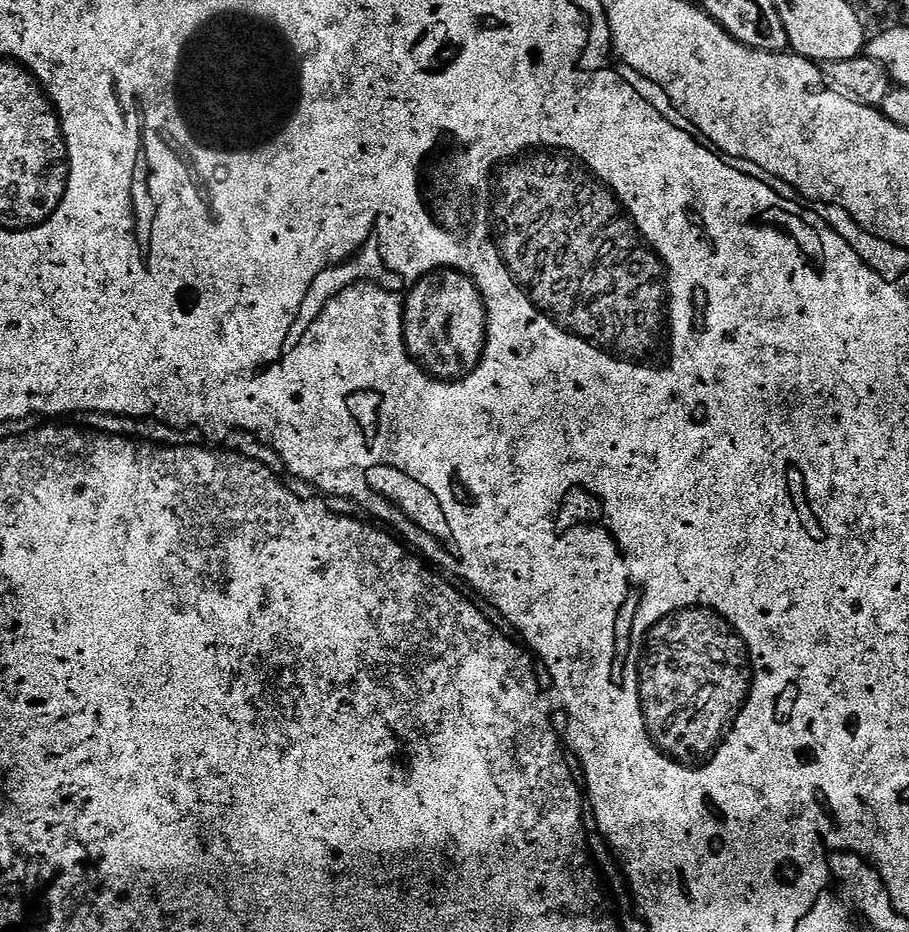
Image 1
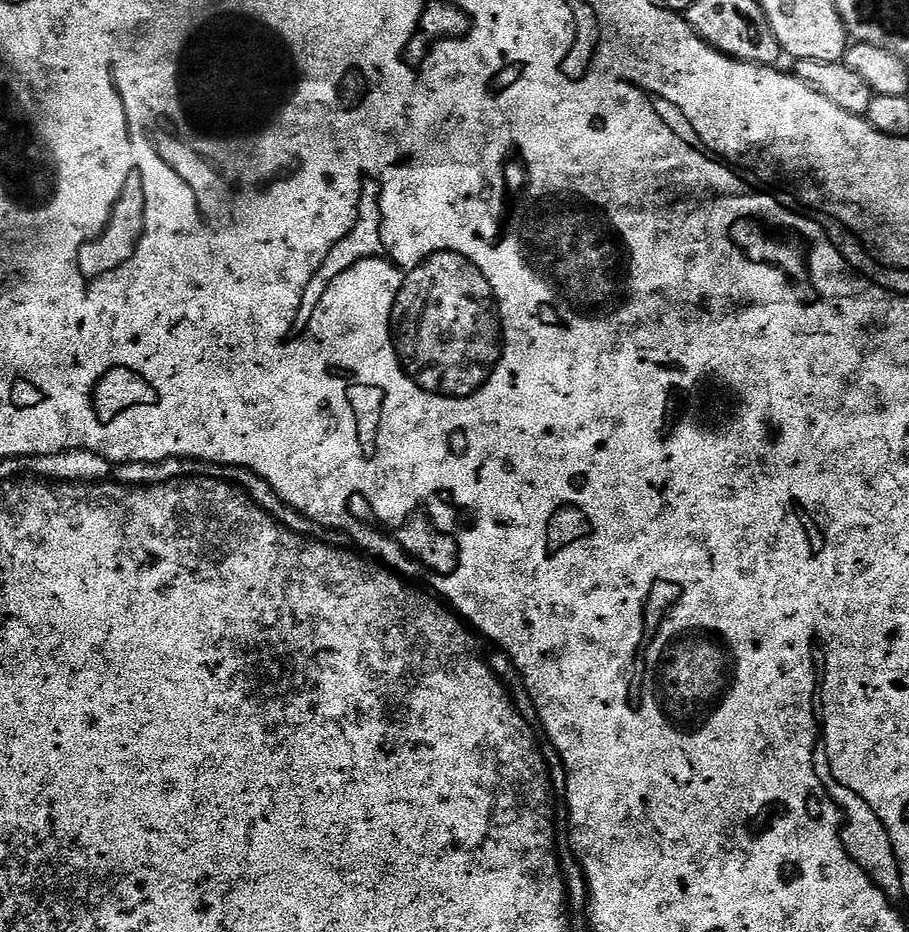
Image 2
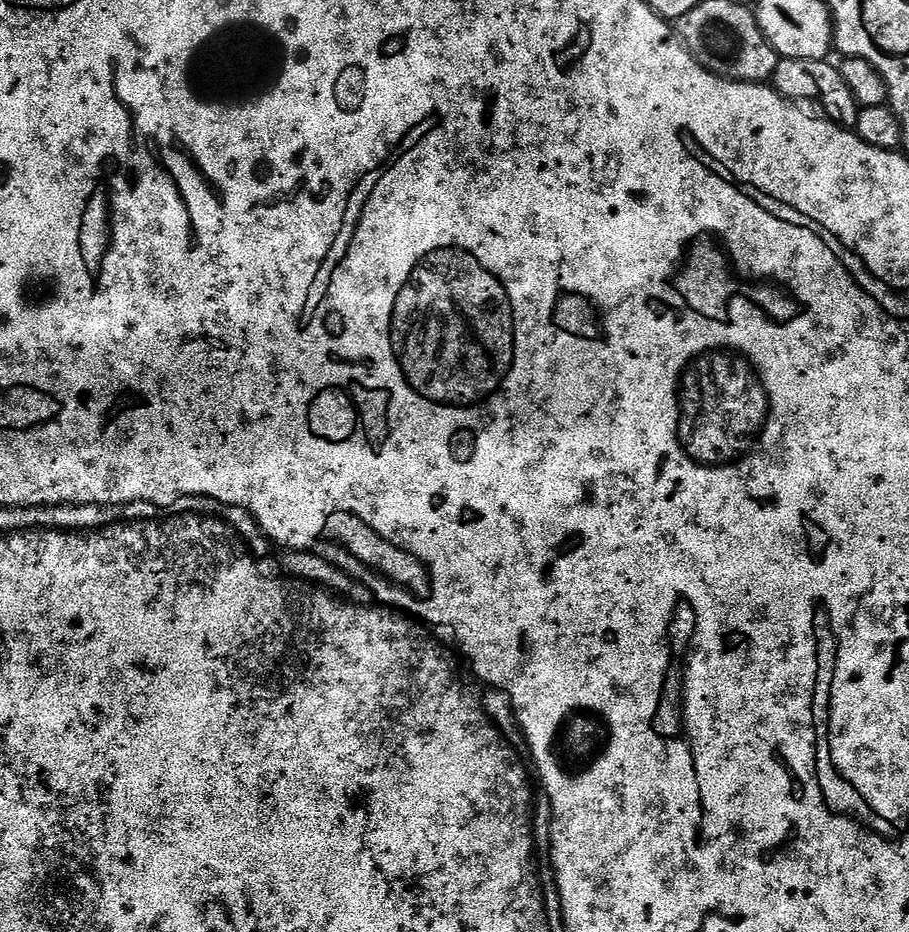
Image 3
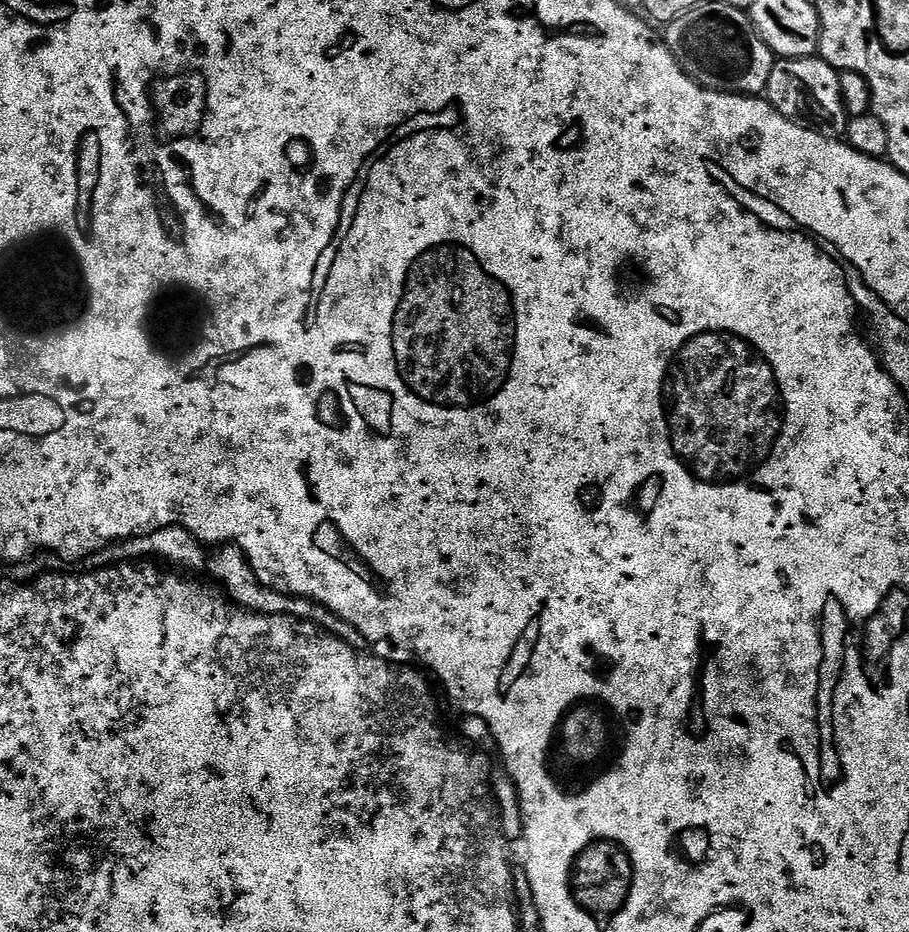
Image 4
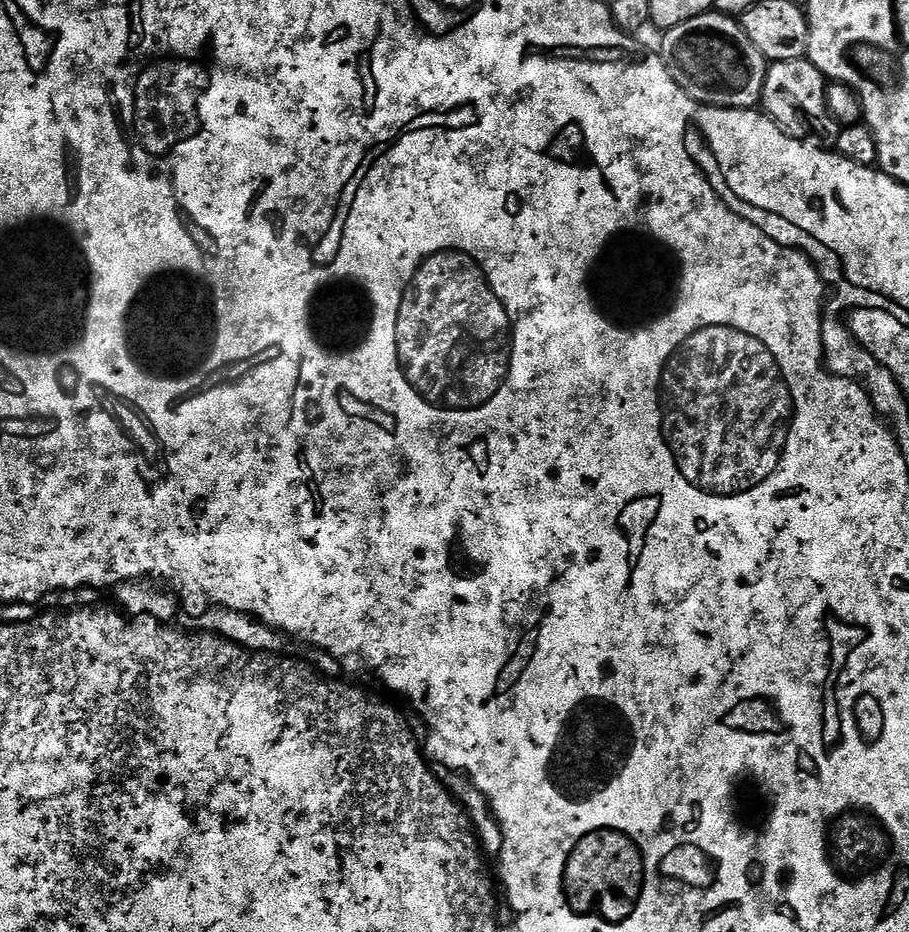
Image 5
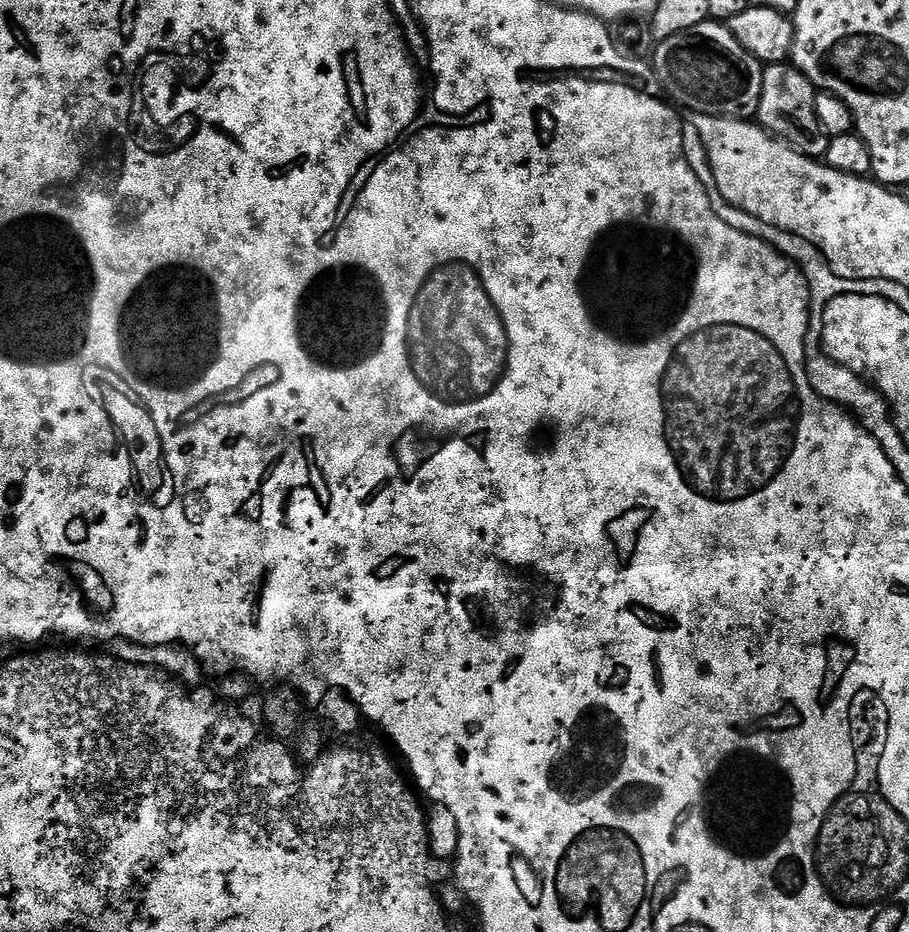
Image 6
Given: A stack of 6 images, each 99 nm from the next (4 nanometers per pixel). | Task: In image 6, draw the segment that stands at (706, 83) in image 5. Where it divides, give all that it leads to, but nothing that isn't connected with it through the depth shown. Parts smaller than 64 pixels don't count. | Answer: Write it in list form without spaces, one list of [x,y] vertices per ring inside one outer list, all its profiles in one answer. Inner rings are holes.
[[[709,18],[661,40],[651,53],[650,64],[651,60],[661,86],[681,109],[707,116],[725,116],[727,120],[751,121],[755,117],[762,98],[765,65],[734,38],[727,23]]]

